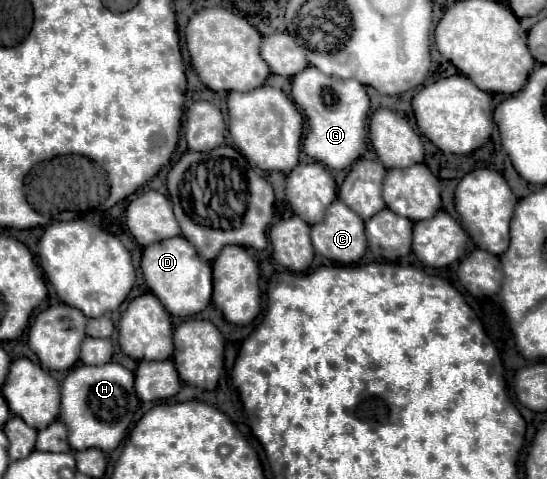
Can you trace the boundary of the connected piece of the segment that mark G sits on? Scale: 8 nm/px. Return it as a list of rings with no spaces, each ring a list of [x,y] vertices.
[[[308,66],[292,78],[292,98],[296,106],[300,106],[308,124],[304,152],[310,158],[330,166],[332,170],[346,170],[366,154],[370,98],[364,84],[360,84],[358,80],[332,78],[322,74],[314,66]]]

